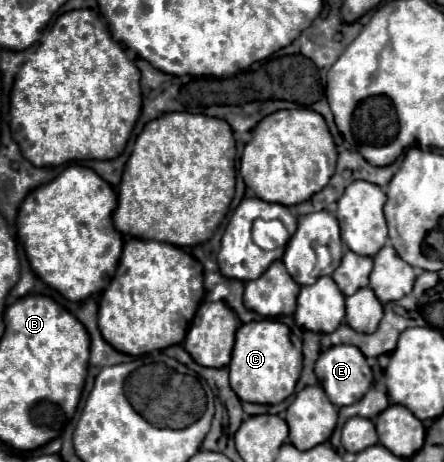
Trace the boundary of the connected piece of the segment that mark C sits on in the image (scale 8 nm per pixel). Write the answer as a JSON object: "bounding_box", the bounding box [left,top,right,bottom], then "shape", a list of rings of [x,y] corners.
{"bounding_box":[229,320,302,404],"shape":[[[257,320],[241,324],[237,330],[231,362],[229,380],[235,394],[243,402],[255,404],[279,404],[293,394],[301,374],[302,340],[293,334],[283,322]]]}

